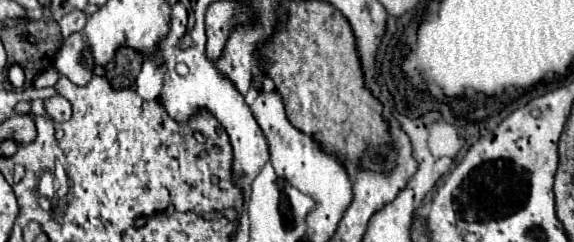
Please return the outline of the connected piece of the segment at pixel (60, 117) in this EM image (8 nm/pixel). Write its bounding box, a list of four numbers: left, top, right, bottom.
[44,95,72,123]

